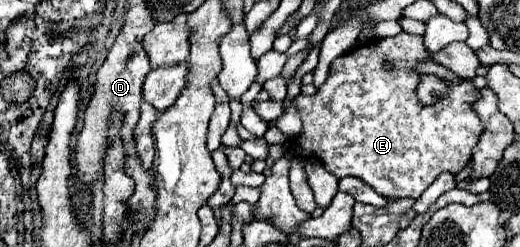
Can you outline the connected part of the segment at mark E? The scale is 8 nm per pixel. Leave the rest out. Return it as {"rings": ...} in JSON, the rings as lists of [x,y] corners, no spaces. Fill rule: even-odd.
{"rings":[[[410,33],[378,39],[374,47],[356,47],[346,55],[340,55],[332,63],[328,79],[312,97],[296,97],[296,109],[300,111],[304,127],[302,133],[290,141],[290,153],[300,159],[318,157],[326,171],[338,179],[348,175],[358,177],[388,199],[418,199],[440,173],[450,171],[456,175],[472,159],[472,147],[484,131],[480,117],[472,109],[472,103],[480,97],[480,91],[472,81],[448,81],[446,99],[440,99],[434,105],[420,105],[416,95],[420,73],[416,67],[426,63],[428,57],[430,51],[424,47],[424,39]],[[386,57],[392,57],[392,71],[384,69]]]}

